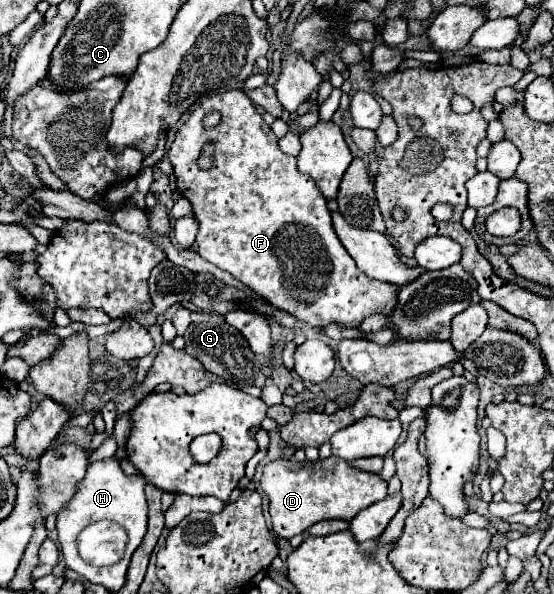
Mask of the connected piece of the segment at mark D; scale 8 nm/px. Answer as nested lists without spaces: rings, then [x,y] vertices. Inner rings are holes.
[[[335,455],[303,463],[291,459],[269,461],[263,469],[261,487],[271,501],[269,513],[273,521],[273,531],[283,539],[305,533],[321,519],[351,521],[361,509],[385,499],[387,495],[385,481],[379,475],[359,471]]]

